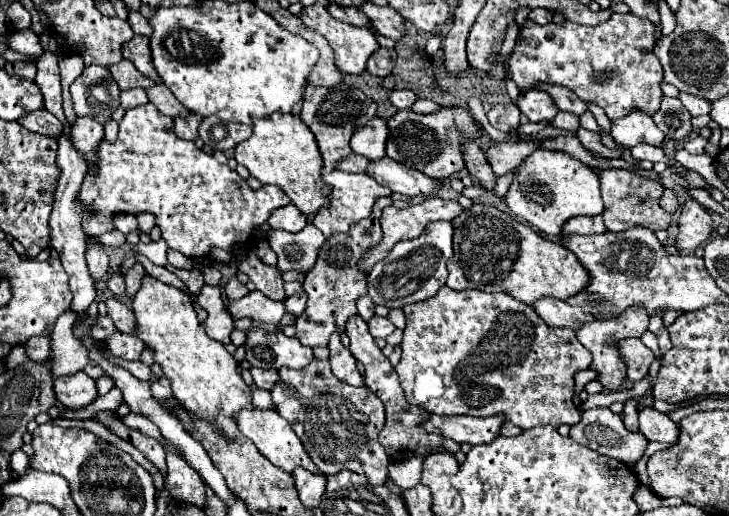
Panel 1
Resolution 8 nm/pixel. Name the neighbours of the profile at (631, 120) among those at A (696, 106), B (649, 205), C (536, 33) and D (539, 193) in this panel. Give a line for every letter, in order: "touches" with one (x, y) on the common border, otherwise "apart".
A: apart
B: apart
C: touches (631, 112)
D: apart

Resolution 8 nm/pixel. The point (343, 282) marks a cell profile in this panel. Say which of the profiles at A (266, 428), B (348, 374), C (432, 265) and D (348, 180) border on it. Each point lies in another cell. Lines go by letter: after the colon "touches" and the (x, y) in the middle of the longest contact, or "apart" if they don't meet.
A: apart
B: touches (330, 337)
C: touches (367, 283)
D: touches (360, 219)

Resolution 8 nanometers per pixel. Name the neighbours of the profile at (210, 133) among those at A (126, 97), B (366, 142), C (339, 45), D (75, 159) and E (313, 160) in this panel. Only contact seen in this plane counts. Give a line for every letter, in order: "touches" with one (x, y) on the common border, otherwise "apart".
A: apart
B: apart
C: apart
D: apart
E: touches (245, 139)

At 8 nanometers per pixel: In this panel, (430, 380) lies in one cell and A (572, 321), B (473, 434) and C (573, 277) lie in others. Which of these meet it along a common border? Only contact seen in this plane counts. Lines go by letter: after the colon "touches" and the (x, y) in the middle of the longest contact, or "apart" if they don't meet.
A: touches (547, 323)
B: touches (470, 415)
C: touches (489, 292)

